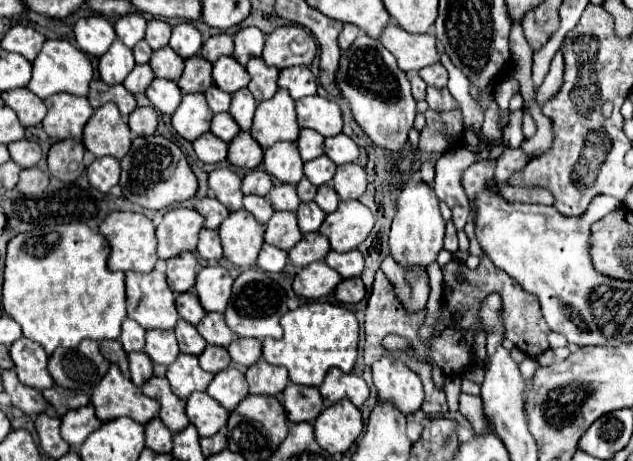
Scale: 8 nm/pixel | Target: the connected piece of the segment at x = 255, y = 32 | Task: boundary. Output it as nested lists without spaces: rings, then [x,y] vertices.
[[[242,28],[236,36],[234,36],[234,58],[246,66],[250,58],[260,56],[262,48],[264,48],[264,34],[258,28]]]

